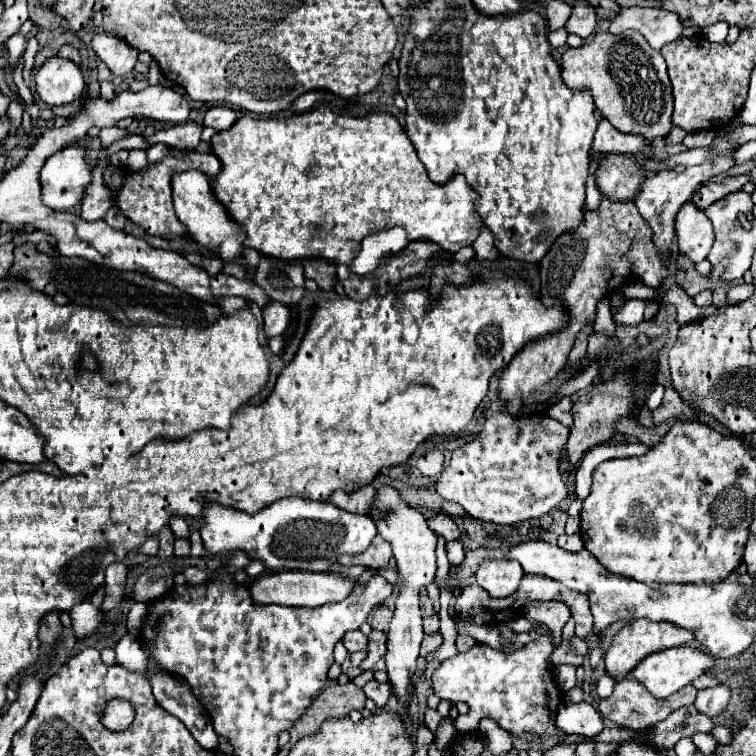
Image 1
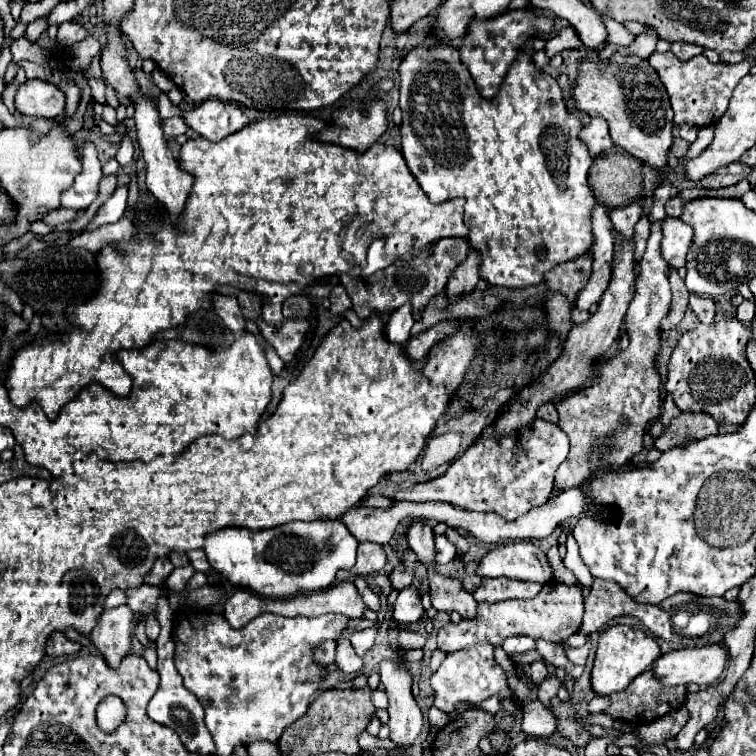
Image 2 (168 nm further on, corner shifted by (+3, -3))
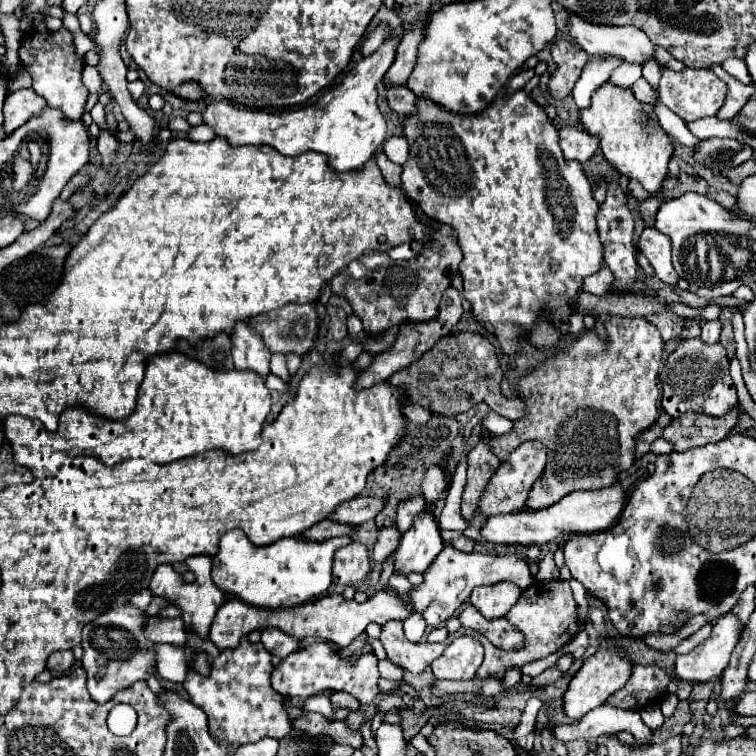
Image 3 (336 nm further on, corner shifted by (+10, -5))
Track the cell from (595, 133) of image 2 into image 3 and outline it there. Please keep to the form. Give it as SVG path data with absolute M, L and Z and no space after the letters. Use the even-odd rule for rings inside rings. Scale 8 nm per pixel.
M563 126L559 130L559 138L563 154L569 160L587 162L599 150L599 136L589 134L587 130L577 126Z

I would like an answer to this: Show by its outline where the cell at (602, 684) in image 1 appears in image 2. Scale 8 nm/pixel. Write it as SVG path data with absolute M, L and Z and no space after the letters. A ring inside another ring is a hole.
M596 696L588 702L588 712L590 714L600 714L600 712L606 712L610 706L610 698L608 696Z

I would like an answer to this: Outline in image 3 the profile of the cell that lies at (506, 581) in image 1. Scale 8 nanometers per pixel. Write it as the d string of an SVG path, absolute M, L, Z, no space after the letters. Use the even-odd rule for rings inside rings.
M499 582L493 586L477 586L469 600L485 618L501 618L509 612L521 594L521 586L513 582Z

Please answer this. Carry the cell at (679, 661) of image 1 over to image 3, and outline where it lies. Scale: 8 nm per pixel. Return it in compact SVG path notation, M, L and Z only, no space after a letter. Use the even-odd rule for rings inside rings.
M721 616L713 624L711 636L693 652L675 658L675 674L689 682L709 682L723 674L731 652L739 642L741 622L733 616Z

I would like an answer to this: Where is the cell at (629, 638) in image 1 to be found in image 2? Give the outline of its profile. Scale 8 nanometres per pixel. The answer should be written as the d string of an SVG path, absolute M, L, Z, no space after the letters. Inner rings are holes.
M612 624L608 626L598 640L598 650L596 650L596 660L590 676L590 684L596 696L610 696L614 692L622 692L640 672L652 668L654 660L660 656L660 646L656 638L650 634L644 634L638 628L626 626L626 624Z

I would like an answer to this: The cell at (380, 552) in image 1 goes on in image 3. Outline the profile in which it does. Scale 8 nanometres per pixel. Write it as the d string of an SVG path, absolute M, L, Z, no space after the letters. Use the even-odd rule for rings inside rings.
M351 542L349 546L337 550L333 562L333 582L337 584L357 584L371 572L369 550L359 542Z

